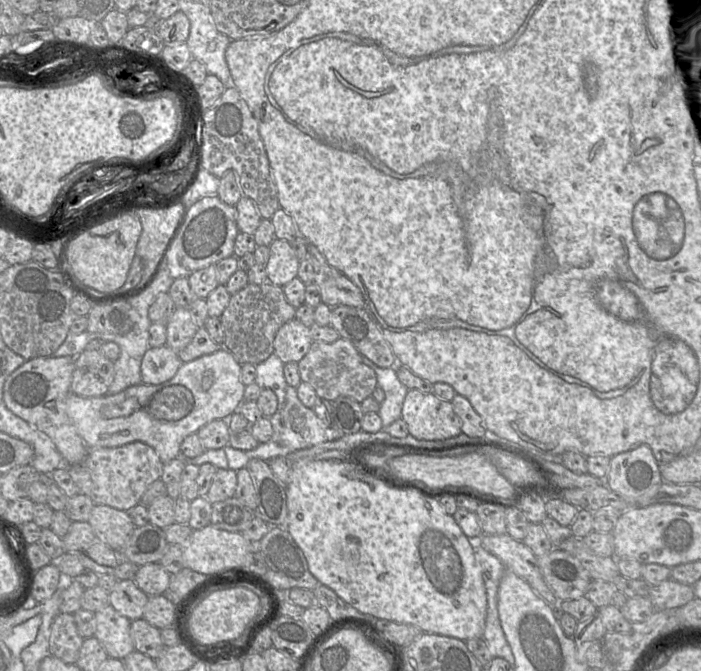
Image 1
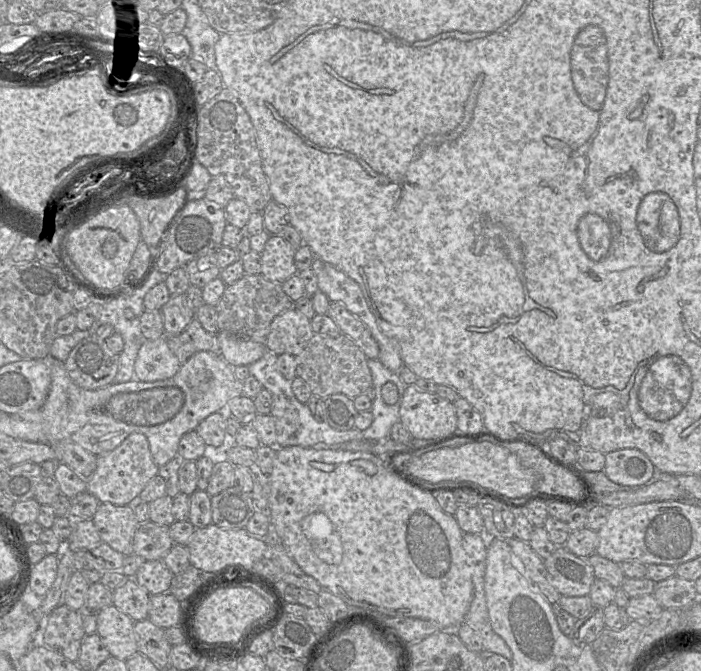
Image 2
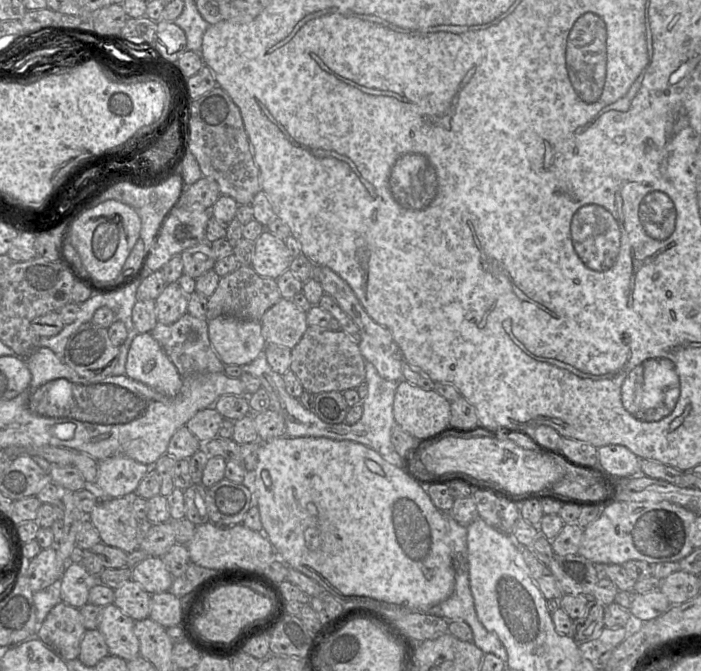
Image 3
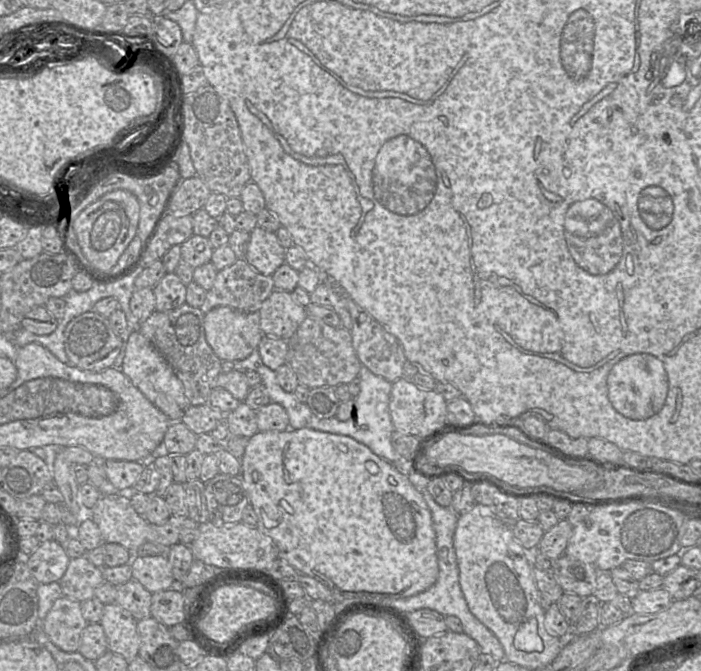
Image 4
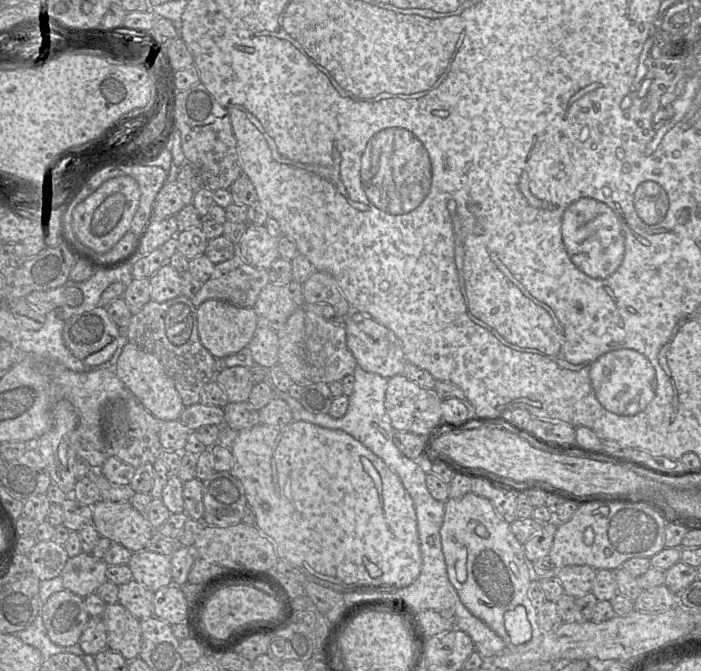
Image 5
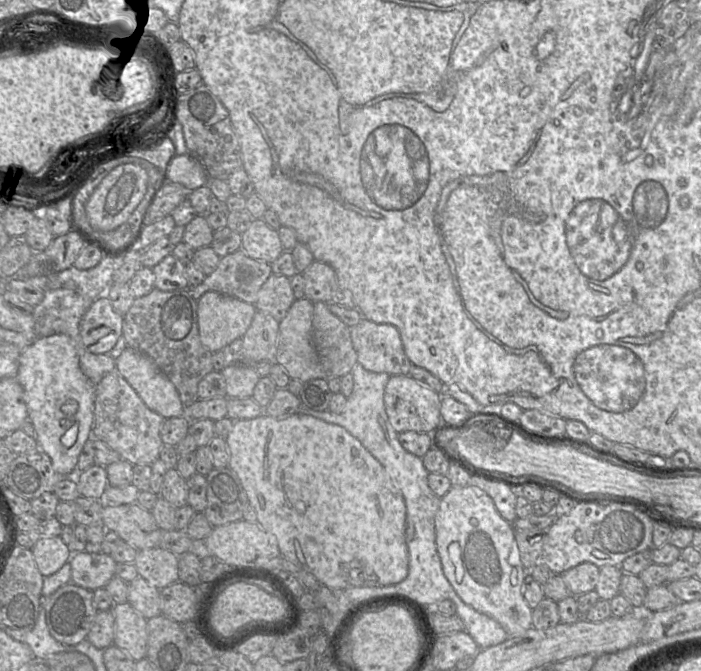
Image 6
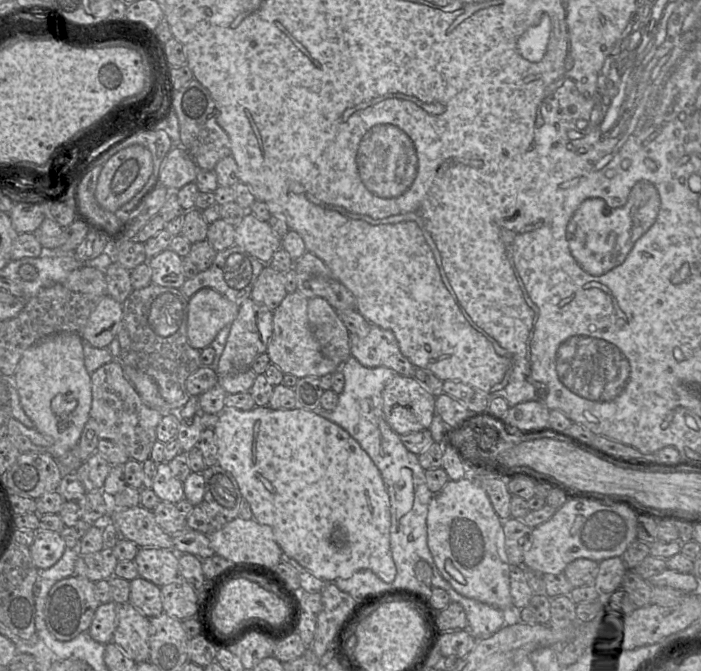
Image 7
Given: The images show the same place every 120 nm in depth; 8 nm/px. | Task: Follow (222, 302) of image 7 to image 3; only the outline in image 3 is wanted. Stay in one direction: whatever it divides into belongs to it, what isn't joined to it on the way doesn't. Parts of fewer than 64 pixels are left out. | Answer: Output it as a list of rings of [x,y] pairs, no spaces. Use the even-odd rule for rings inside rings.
[[[232,316],[209,320],[208,336],[214,351],[225,365],[249,364],[267,345],[260,321]]]

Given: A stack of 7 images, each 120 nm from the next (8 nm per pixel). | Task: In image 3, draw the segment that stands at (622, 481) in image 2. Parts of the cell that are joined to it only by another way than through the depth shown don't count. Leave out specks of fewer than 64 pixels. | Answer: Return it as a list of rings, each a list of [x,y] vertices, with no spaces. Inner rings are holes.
[[[623,445],[598,448],[599,465],[614,478],[627,478],[640,474],[640,458]]]

